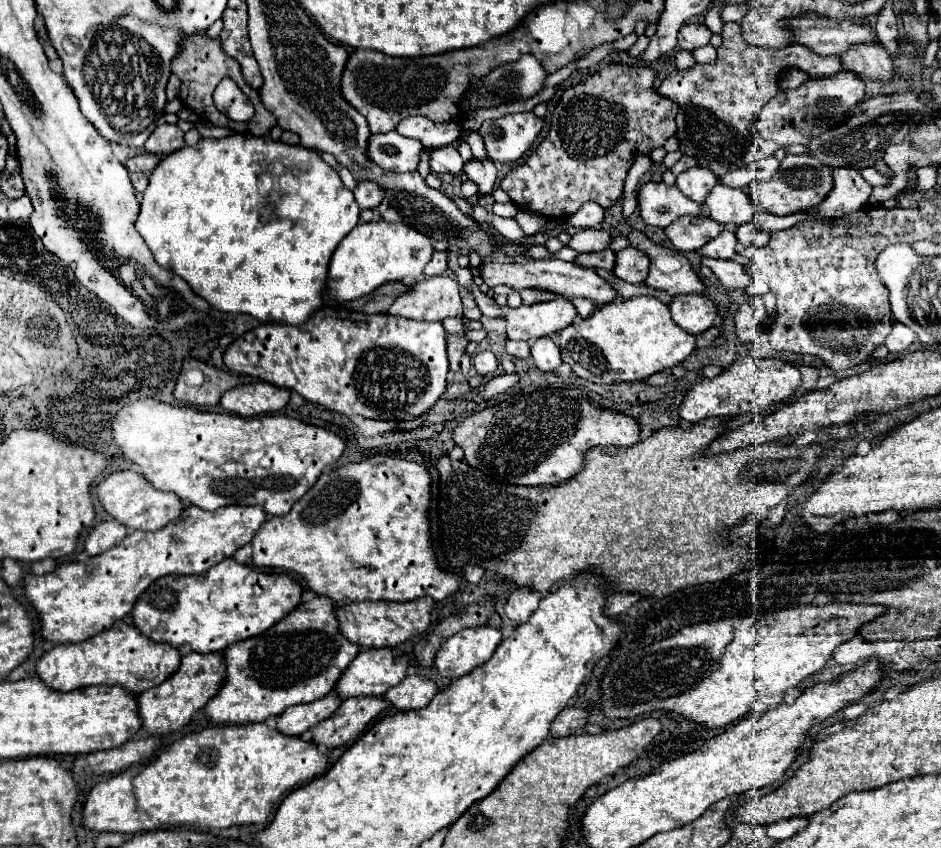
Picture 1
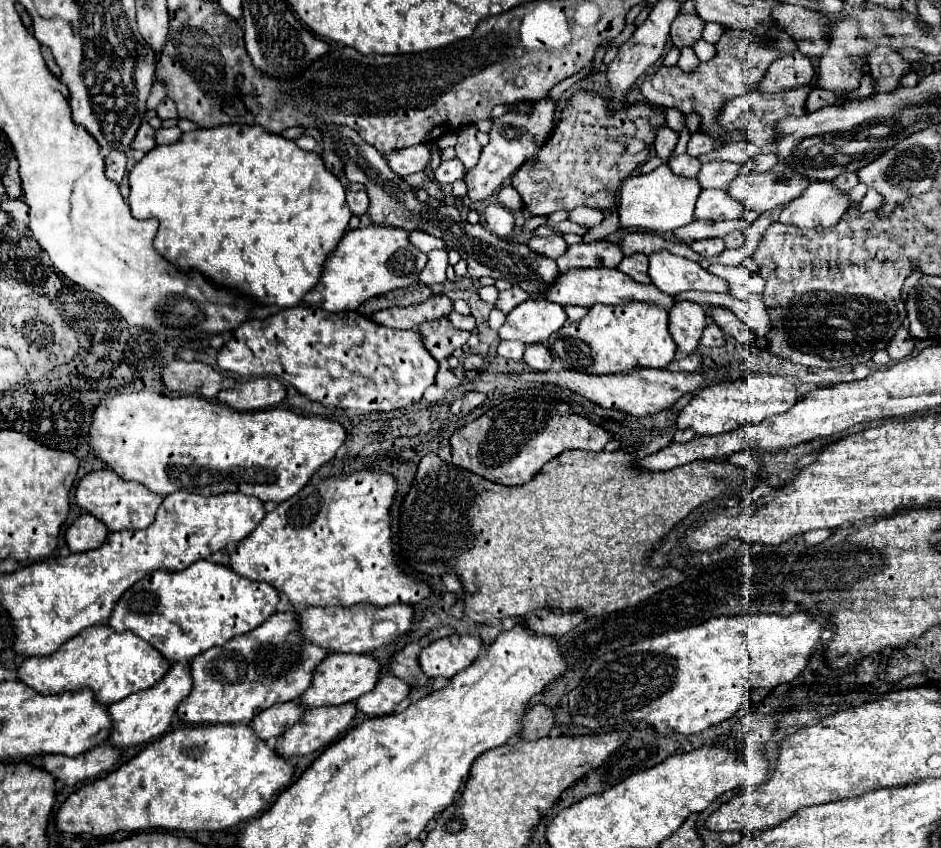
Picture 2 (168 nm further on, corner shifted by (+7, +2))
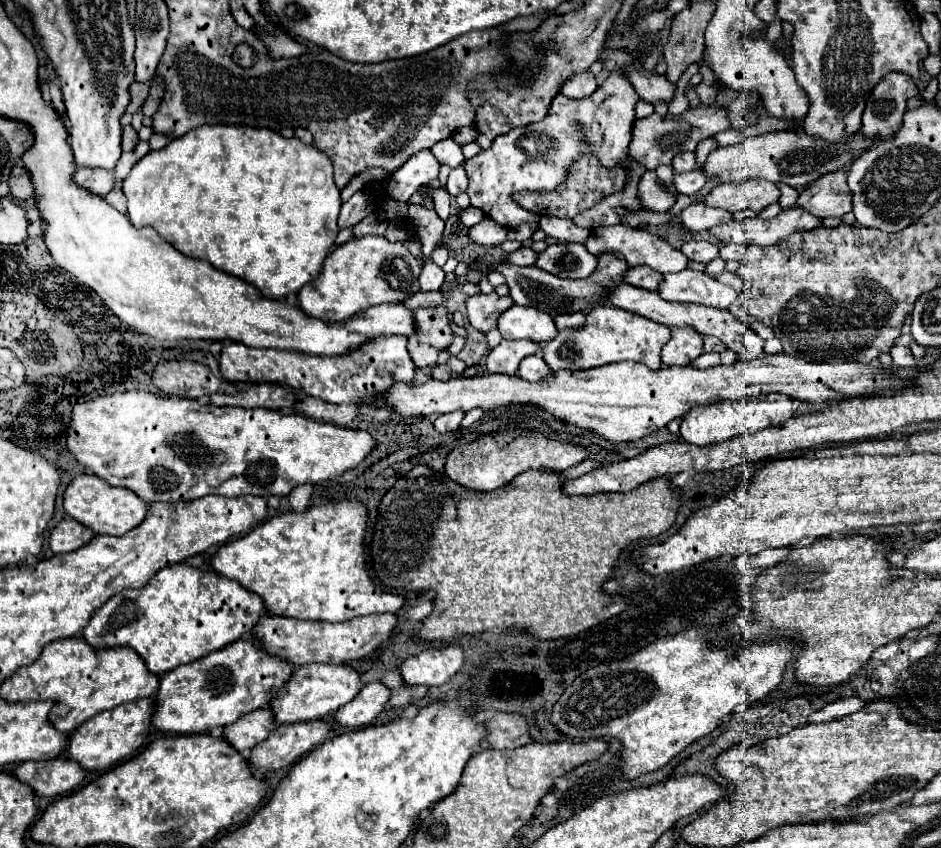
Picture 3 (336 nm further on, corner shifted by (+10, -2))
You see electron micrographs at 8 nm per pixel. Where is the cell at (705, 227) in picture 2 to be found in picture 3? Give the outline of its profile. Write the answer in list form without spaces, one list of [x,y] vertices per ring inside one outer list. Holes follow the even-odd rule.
[[[800,206],[782,210],[772,220],[762,220],[760,216],[746,218],[742,222],[732,220],[730,224],[716,226],[716,230],[708,230],[722,242],[734,242],[734,244],[758,244],[758,246],[770,246],[784,238],[788,238],[794,232],[806,232],[820,226],[820,218],[812,218],[812,214],[804,214]]]

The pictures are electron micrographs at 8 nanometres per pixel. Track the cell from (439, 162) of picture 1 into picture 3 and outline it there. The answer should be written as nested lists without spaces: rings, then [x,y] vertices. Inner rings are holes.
[[[460,166],[460,168],[454,168],[454,170],[450,172],[450,176],[448,176],[446,190],[448,190],[452,196],[456,196],[456,194],[460,194],[460,192],[466,192],[466,188],[468,188],[468,176],[466,176],[464,168],[462,168],[462,166]]]

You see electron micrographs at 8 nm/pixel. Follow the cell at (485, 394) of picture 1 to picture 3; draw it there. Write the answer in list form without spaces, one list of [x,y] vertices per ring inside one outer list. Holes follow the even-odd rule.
[[[448,412],[448,414],[442,414],[434,420],[434,428],[440,432],[440,434],[446,434],[446,432],[454,432],[458,426],[460,426],[460,420],[464,418],[464,414],[458,412]]]

